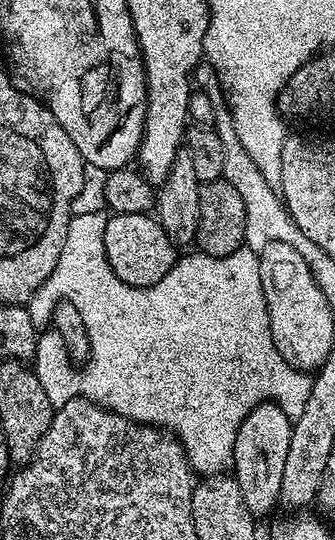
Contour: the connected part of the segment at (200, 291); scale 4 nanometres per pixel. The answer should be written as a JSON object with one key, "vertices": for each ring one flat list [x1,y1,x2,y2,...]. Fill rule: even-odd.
{"vertices":[[80,213,71,218,64,241,64,249,60,253,56,269,52,269,48,281,44,281,44,285,31,297,28,304,28,310,35,325,42,325,42,322,53,311,56,311,56,304,59,301,72,304,75,314,77,318,80,317,88,337,90,360,85,363,82,369,76,369,72,365,65,337,58,331,43,330,38,336,37,349,34,351,32,360,32,369,37,375,37,380,40,381,44,393,47,394,48,399,56,409,63,407,68,401,75,398,90,399,93,403,99,403,101,407,108,408,109,411,115,411,120,417,128,417,133,423,145,423,173,435,178,440,179,445,186,450,186,460,199,476,223,474,231,466,234,457,236,433,240,429,244,417,248,417,248,413,252,413,252,409,256,409,262,403,276,403,280,409,284,409,284,413,293,421,300,417,300,413,304,413,304,405,308,405,308,397,310,396,311,376,305,371,299,371,288,361,284,361,284,357,278,351,272,339,270,318,266,312,266,298,260,281,259,252,250,250,246,245,243,245,236,253,232,253,228,257,212,257,194,251,192,255,179,256,175,260,174,269,165,274,156,285,150,287,132,286,112,273,111,266,108,265,108,257,104,253,106,221,107,216,103,213]]}

